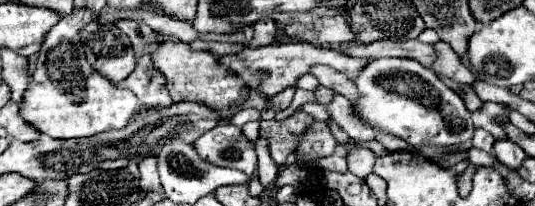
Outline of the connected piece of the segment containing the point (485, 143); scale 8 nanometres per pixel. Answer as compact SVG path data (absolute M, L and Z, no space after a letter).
M477 129L475 131L475 135L473 135L473 147L475 149L491 151L493 149L493 143L495 143L495 137L489 131L483 131L483 129Z

